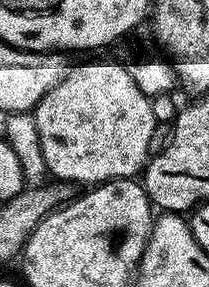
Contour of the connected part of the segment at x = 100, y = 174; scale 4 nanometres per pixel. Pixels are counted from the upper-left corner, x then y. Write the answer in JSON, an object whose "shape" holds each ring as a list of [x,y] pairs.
{"shape":[[[95,60],[92,64],[81,65],[80,68],[72,67],[68,71],[67,76],[61,78],[61,82],[57,82],[57,86],[53,86],[53,90],[49,90],[49,94],[45,94],[45,98],[41,98],[39,105],[33,109],[37,134],[41,138],[43,157],[47,163],[48,173],[56,181],[66,182],[76,186],[82,186],[82,184],[87,184],[83,186],[94,186],[96,184],[102,184],[104,180],[122,180],[142,173],[145,165],[148,163],[149,153],[152,151],[151,139],[155,136],[155,108],[151,104],[154,104],[152,97],[146,96],[139,89],[137,82],[133,82],[131,73],[126,67],[122,68],[121,65],[114,64],[111,60]]]}

